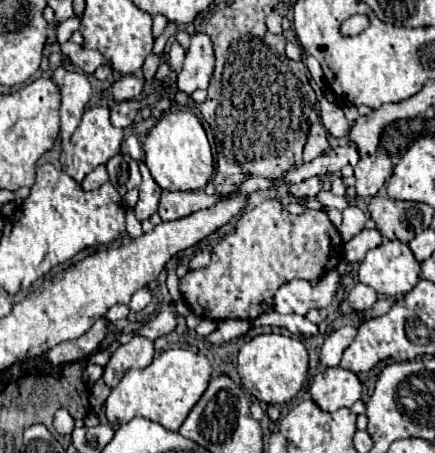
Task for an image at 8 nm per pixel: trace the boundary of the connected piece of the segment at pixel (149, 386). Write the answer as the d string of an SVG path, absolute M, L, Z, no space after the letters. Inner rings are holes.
M169 348L161 352L147 368L125 372L123 380L111 390L105 402L107 420L113 426L125 424L137 416L159 422L169 430L179 430L191 408L207 390L211 378L211 362L187 348Z

